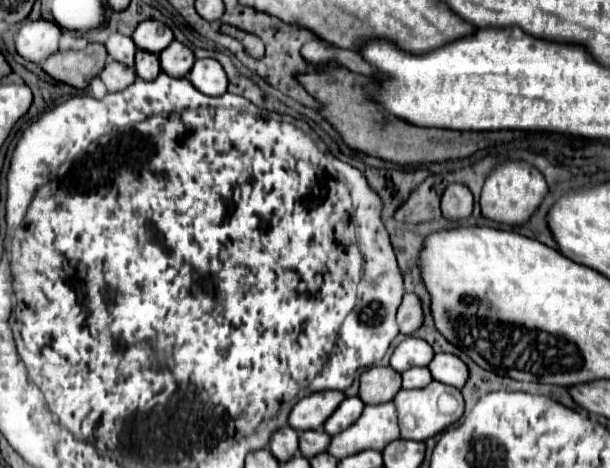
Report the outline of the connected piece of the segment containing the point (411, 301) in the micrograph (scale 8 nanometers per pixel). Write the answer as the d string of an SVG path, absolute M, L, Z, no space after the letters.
M405 294L399 312L397 312L397 324L401 328L401 334L413 334L415 330L421 328L423 324L423 308L421 308L421 300L415 294Z

